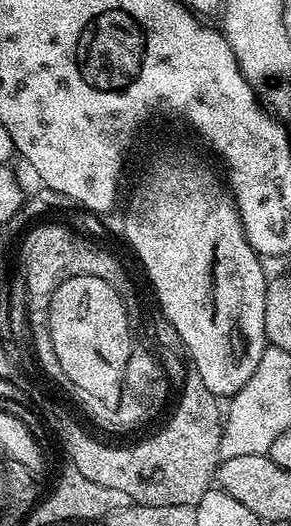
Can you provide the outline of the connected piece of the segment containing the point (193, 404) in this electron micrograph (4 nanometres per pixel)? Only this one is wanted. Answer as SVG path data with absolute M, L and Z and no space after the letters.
M195 370L187 373L188 387L185 390L182 400L176 404L168 425L161 432L153 434L149 440L140 440L129 448L115 448L112 442L106 442L103 448L99 448L100 440L88 448L72 448L72 454L76 457L76 464L87 473L90 482L99 481L112 487L122 488L124 493L140 497L140 500L147 500L155 503L156 506L182 506L183 504L196 505L206 494L209 488L213 487L218 476L220 467L220 433L222 431L222 408L218 405L218 398L202 382L202 378Z

